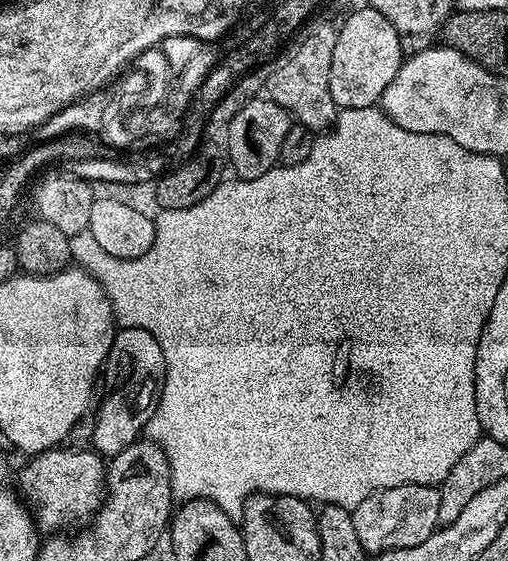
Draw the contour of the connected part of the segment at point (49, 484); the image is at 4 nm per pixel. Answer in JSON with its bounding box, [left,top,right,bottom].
[18,449,106,532]

